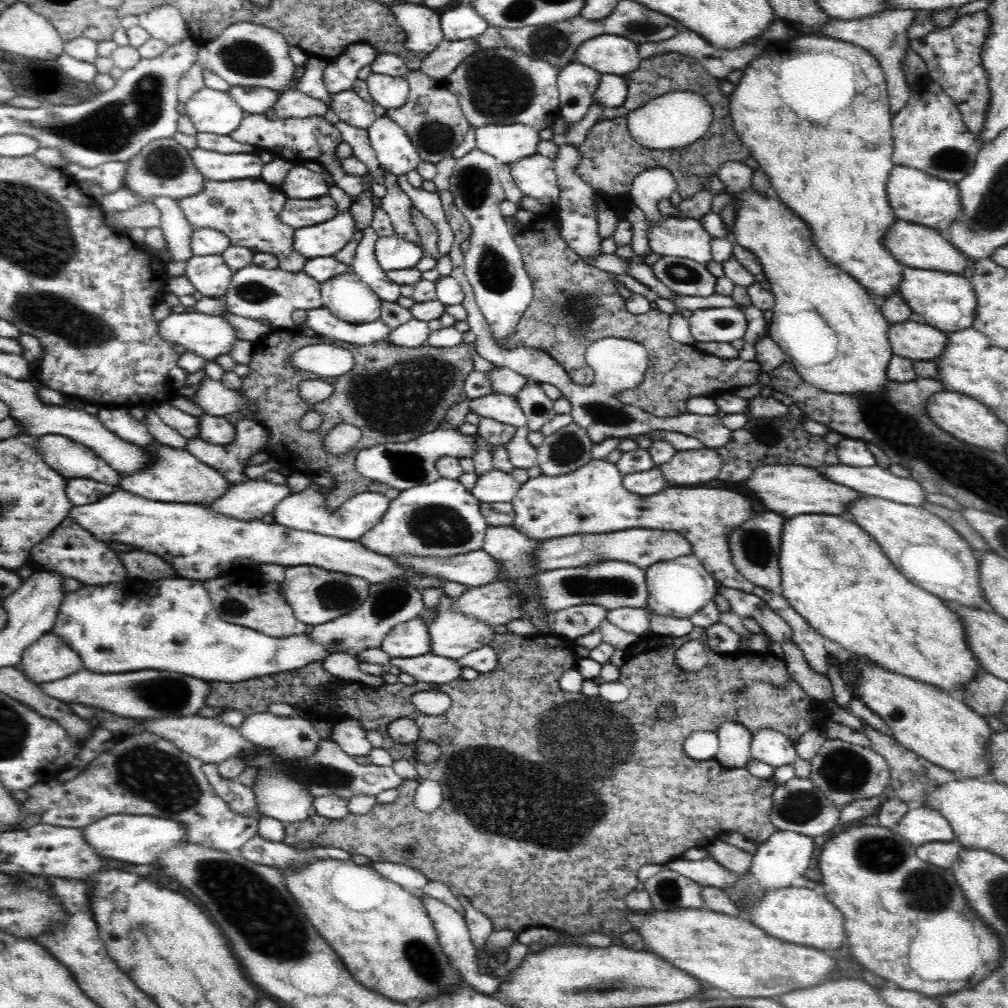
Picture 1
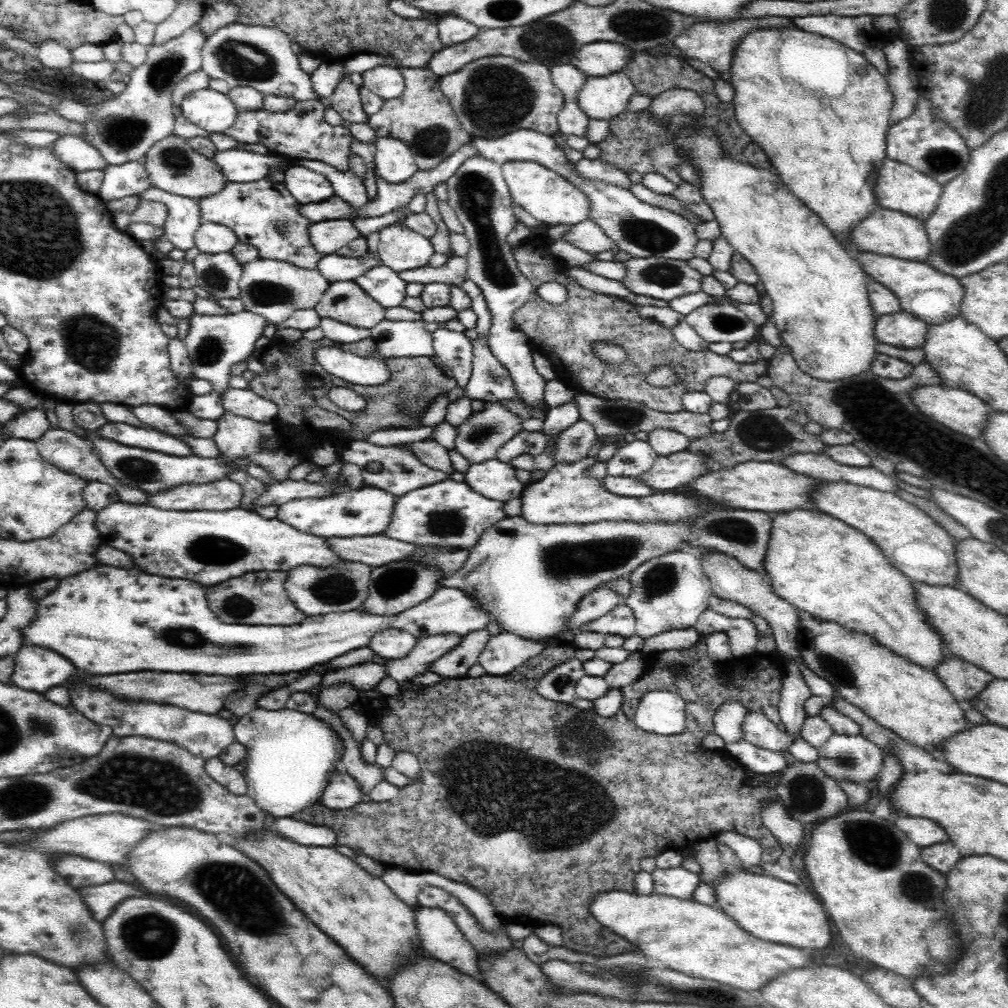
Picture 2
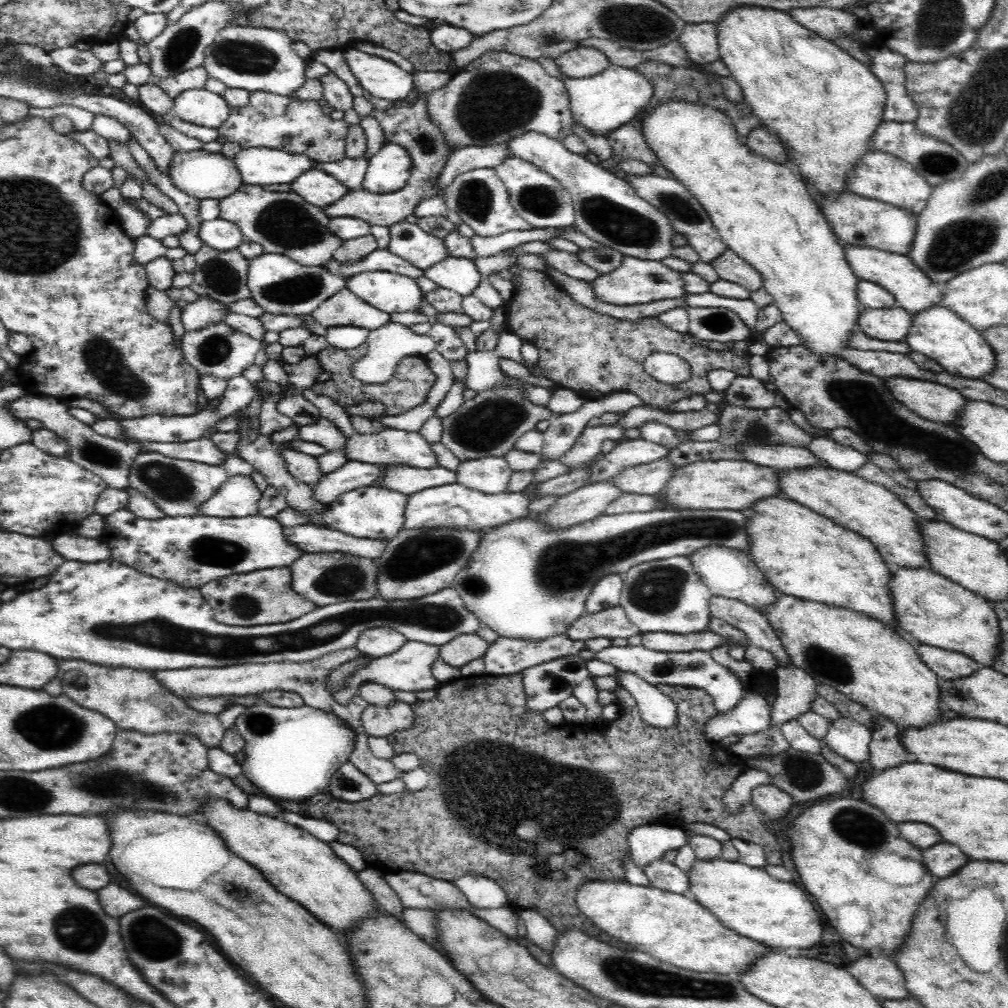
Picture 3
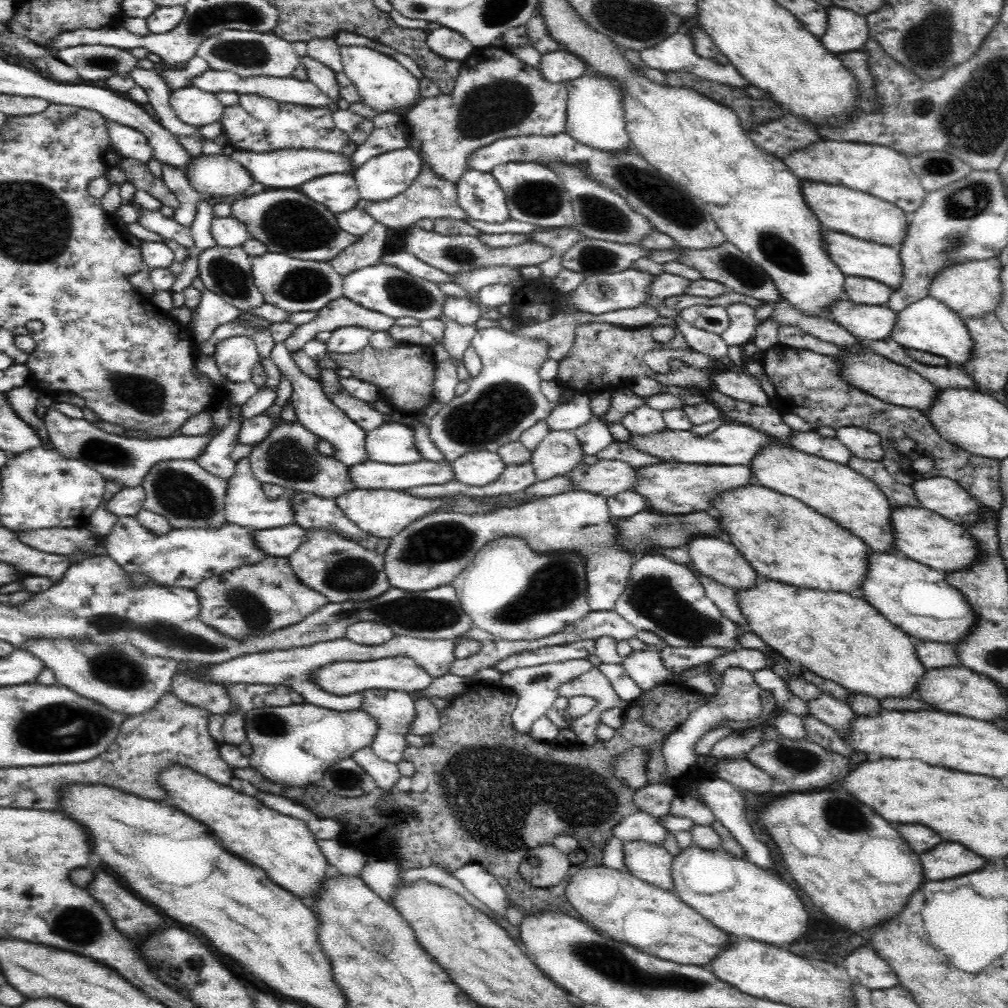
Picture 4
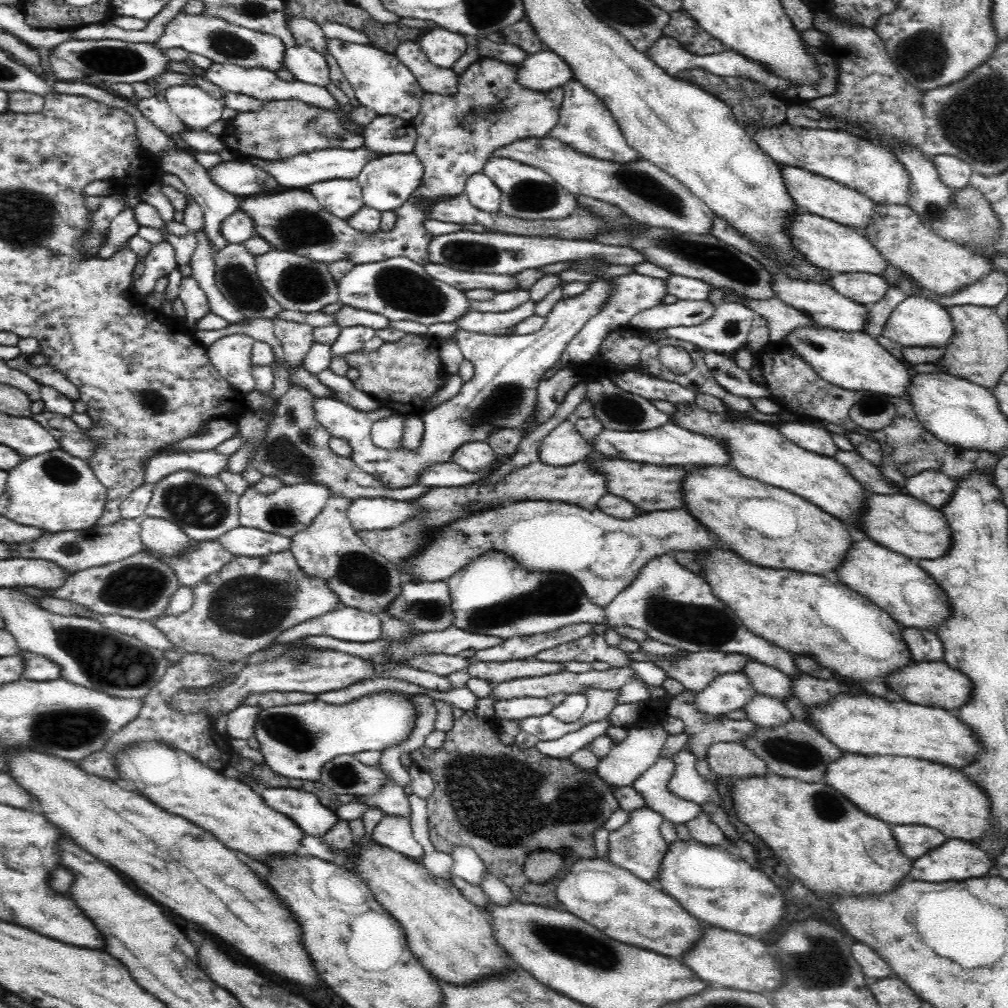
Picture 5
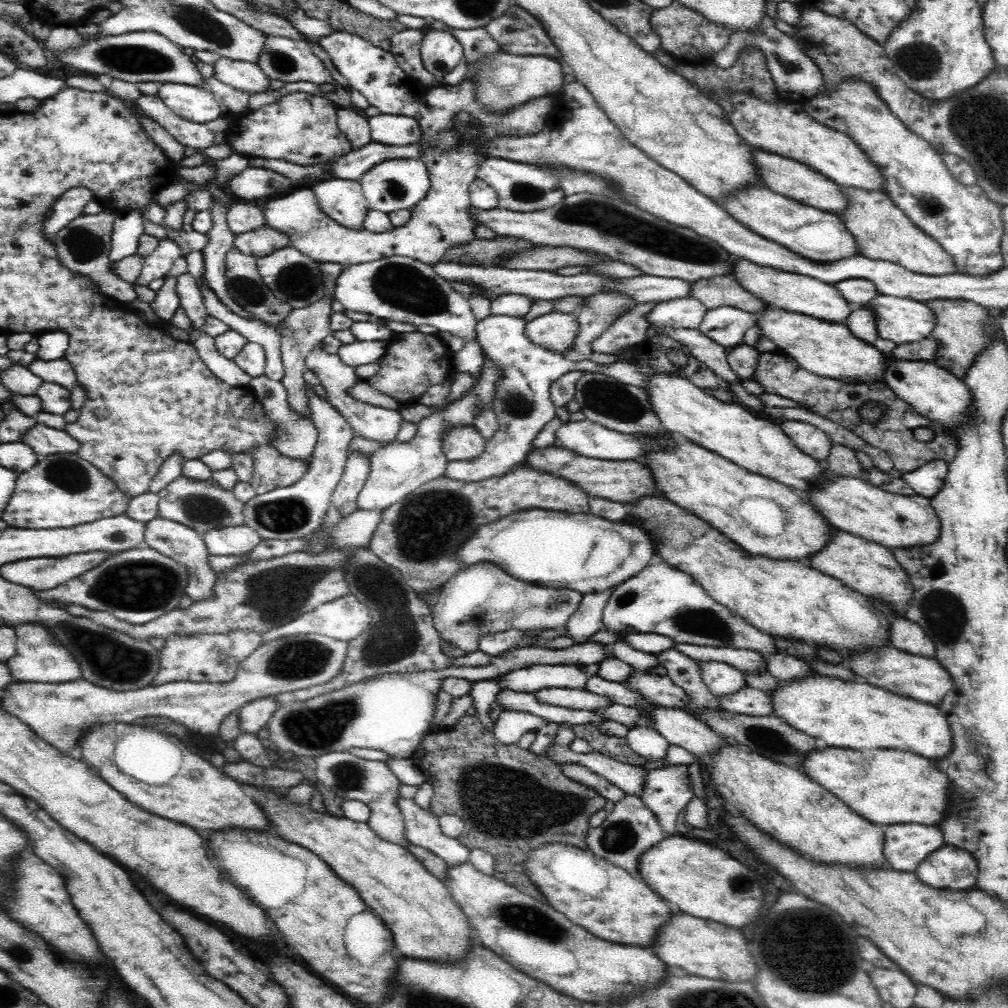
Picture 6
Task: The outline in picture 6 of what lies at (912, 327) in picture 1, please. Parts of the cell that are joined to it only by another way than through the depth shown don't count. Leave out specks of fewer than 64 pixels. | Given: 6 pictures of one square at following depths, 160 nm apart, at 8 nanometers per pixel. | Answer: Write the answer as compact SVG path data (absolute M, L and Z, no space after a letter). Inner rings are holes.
M736 259L733 264L732 276L740 283L740 286L743 286L773 308L803 314L824 322L845 323L854 309L852 304L842 298L835 285L829 285L801 274L767 269L744 259Z

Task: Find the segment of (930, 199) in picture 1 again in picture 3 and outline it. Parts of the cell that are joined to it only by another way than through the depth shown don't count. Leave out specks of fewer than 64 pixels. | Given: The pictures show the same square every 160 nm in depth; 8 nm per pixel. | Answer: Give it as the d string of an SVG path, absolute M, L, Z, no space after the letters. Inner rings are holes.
M870 151L857 162L855 169L847 178L849 192L863 198L884 202L886 205L906 209L919 215L926 209L933 187L909 162L903 161L890 153Z

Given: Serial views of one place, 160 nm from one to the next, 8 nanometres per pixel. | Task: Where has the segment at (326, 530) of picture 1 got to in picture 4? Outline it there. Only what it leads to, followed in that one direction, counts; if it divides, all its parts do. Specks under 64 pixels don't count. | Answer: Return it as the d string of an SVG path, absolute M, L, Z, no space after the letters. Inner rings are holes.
M354 488L350 492L344 492L336 497L335 503L348 519L358 525L360 530L370 533L376 538L388 540L396 537L398 532L402 532L404 528L410 526L411 522L424 515L434 513L434 510L440 510L442 499L418 498L403 490Z

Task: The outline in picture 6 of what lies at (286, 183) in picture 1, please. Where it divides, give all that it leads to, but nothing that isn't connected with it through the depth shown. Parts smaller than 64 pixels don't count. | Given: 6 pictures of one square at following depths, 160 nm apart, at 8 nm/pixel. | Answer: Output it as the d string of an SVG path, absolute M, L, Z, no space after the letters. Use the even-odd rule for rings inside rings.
M322 180L314 186L322 213L346 228L361 228L368 204L359 181Z

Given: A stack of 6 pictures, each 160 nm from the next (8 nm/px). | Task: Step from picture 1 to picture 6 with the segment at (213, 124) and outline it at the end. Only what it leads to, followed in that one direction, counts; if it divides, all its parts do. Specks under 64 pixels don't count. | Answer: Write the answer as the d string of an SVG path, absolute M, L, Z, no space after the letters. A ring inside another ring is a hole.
M162 83L157 95L174 114L196 124L216 120L224 114L210 88Z

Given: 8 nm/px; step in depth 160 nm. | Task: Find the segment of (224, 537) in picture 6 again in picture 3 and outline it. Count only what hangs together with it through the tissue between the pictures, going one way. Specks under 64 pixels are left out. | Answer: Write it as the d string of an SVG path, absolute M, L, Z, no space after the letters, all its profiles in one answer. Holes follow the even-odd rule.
M318 525L295 526L285 529L287 538L296 547L308 553L338 552L356 557L379 559L390 540L373 540L350 537L339 530L327 529Z

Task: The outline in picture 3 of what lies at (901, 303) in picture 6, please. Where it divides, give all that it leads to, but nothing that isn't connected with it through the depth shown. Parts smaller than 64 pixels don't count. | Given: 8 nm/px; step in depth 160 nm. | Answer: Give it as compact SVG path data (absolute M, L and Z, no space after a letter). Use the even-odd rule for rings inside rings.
M940 305L926 309L921 313L911 315L913 325L906 335L905 341L910 345L912 351L926 355L936 361L942 370L952 377L962 377L962 379L985 381L985 376L993 373L995 369L995 354L990 343L976 330L967 320L960 318L953 310Z

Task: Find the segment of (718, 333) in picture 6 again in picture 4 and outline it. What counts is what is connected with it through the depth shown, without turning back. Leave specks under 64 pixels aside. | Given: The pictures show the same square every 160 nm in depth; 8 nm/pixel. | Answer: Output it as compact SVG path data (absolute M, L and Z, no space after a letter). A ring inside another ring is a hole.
M734 302L725 307L731 318L731 326L722 334L728 346L742 346L753 341L757 325L755 308L749 304Z

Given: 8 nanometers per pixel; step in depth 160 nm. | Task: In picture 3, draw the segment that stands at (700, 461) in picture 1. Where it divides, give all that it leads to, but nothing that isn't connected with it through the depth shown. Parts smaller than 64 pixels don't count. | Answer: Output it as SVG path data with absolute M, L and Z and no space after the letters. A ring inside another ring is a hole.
M662 456L648 464L624 470L611 482L626 494L653 495L662 493L676 470L674 463L667 456Z

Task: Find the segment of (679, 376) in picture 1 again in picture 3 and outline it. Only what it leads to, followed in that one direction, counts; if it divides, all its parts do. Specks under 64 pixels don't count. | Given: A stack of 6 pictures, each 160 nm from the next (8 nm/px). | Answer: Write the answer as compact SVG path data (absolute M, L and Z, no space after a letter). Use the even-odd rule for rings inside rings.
M517 263L508 267L506 272L515 286L515 295L504 306L507 330L521 337L522 342L531 342L539 350L539 359L530 366L530 372L553 380L556 387L570 389L577 392L584 401L599 399L609 393L632 393L642 399L644 406L657 411L674 411L678 400L692 394L706 394L710 392L707 374L711 370L726 369L734 372L737 377L750 376L748 359L736 356L728 348L720 351L702 348L692 340L692 335L678 333L672 328L662 325L656 317L638 318L638 320L618 320L601 312L594 312L576 301L570 294L558 287L553 280L540 270L528 270ZM655 352L675 354L686 360L690 365L690 378L677 385L668 385L655 382L643 367L647 356Z

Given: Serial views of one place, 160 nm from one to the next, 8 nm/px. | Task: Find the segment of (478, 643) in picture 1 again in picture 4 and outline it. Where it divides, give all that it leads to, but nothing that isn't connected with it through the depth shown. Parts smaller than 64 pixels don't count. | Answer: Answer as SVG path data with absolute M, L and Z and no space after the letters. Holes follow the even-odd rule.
M394 654L394 656L364 662L335 662L323 666L315 674L315 678L322 690L339 697L373 689L398 690L410 694L417 690L425 690L433 683L426 670L418 666L418 663L407 654Z

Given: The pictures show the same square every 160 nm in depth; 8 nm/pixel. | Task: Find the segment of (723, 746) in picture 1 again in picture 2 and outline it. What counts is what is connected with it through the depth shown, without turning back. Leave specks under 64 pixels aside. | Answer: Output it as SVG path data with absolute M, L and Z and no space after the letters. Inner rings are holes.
M734 701L722 703L722 706L718 707L713 718L713 733L722 738L724 746L744 739L741 728L746 713L742 703Z

